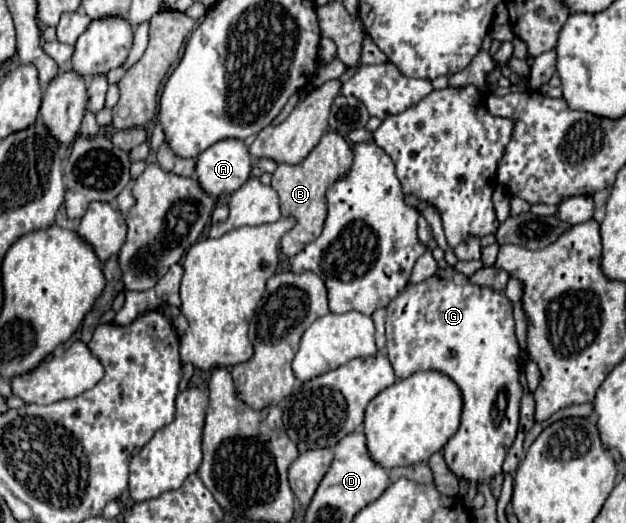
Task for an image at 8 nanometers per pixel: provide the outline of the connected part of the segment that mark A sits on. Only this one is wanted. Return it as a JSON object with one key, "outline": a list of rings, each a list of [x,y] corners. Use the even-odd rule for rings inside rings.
{"outline":[[[236,138],[220,140],[198,156],[196,178],[216,198],[236,192],[250,178],[250,172],[248,146]]]}

